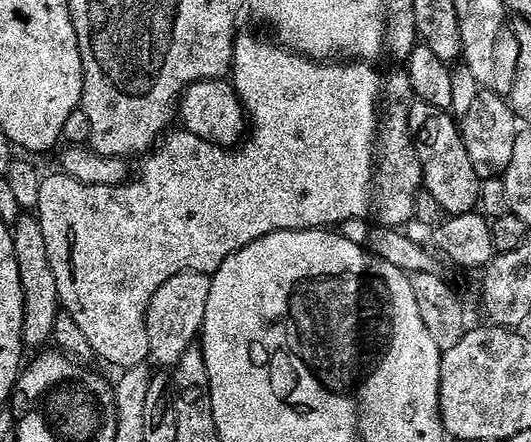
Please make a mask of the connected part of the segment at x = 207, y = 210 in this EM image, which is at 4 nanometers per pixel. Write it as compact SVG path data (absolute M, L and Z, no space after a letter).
M242 33L235 34L234 37L232 82L248 120L248 134L241 140L240 145L233 149L221 147L219 143L211 143L209 139L201 139L187 131L174 129L175 131L171 130L153 150L141 156L142 164L136 167L136 174L127 182L116 185L88 185L61 173L50 176L47 174L42 180L36 214L40 233L44 233L44 246L48 248L48 261L52 261L52 273L56 276L56 293L61 310L66 311L88 337L93 354L98 359L100 357L104 362L118 367L117 369L135 367L150 359L146 310L152 293L156 293L156 289L160 289L160 285L164 285L168 277L181 271L212 273L232 253L244 249L244 245L273 231L326 229L349 219L371 219L383 227L401 228L406 225L402 223L410 223L414 219L414 195L422 187L422 170L414 140L408 129L412 92L405 70L386 71L381 75L374 68L377 66L366 61L319 61L299 55L279 42L267 39Z

